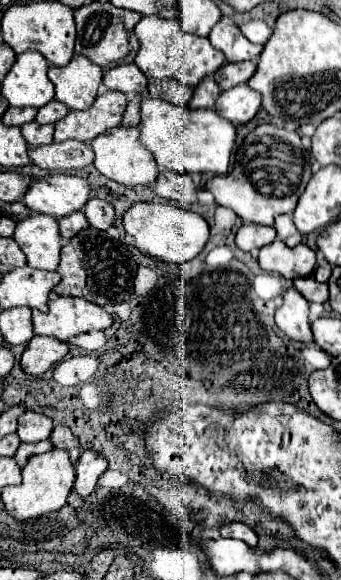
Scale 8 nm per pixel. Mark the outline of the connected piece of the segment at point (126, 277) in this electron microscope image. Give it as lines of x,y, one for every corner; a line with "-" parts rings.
85,228
83,232
75,234
63,248
61,248
61,262
57,272
61,274
61,282
53,288
59,296
81,296
89,302
99,306
117,304
129,300
133,294
133,278
137,272
137,250
123,240
123,232
119,228
111,230
95,230

